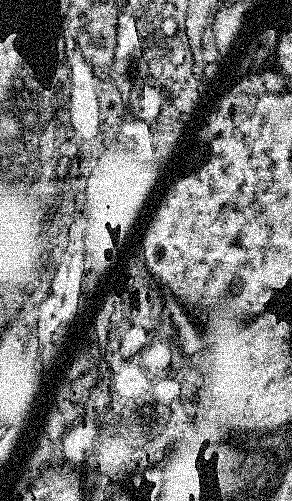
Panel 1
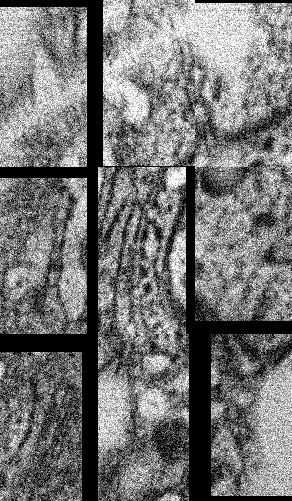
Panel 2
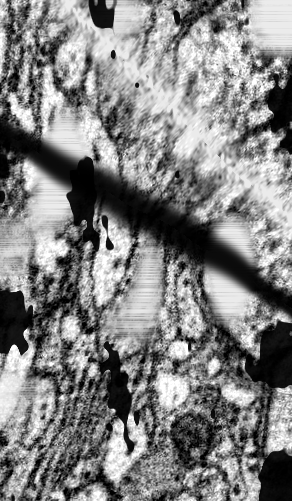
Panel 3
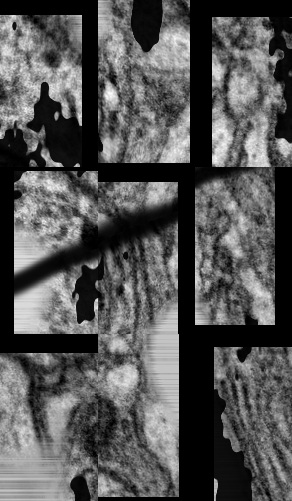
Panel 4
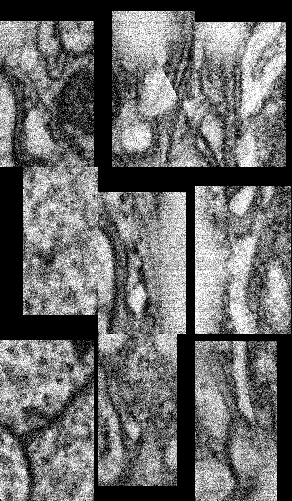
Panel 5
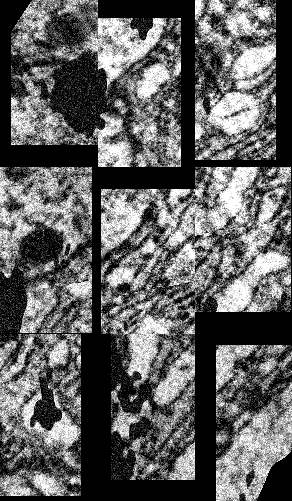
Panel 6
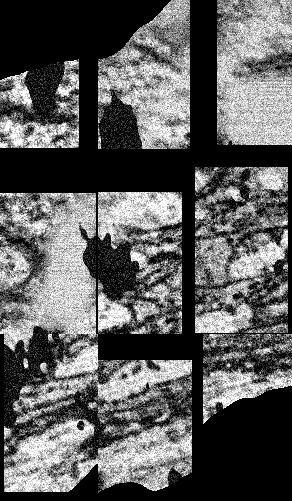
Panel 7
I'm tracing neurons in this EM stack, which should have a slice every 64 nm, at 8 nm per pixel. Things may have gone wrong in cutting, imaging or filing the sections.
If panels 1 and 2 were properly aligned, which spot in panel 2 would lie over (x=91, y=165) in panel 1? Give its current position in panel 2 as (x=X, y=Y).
(x=63, y=131)

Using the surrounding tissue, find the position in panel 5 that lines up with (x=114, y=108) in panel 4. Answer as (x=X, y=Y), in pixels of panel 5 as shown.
(x=133, y=419)

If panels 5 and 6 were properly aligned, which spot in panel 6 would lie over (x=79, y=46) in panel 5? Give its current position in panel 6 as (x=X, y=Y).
(x=235, y=28)

